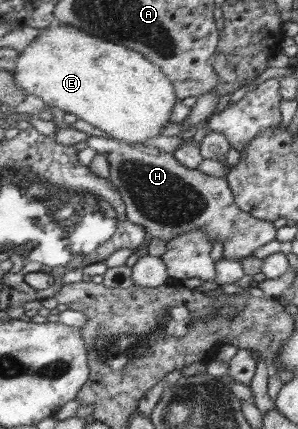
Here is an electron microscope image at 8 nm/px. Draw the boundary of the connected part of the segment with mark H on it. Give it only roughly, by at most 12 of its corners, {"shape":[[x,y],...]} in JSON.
{"shape":[[89,136],[129,222],[169,242],[193,229],[238,261],[275,240],[223,177],[173,153]]}

